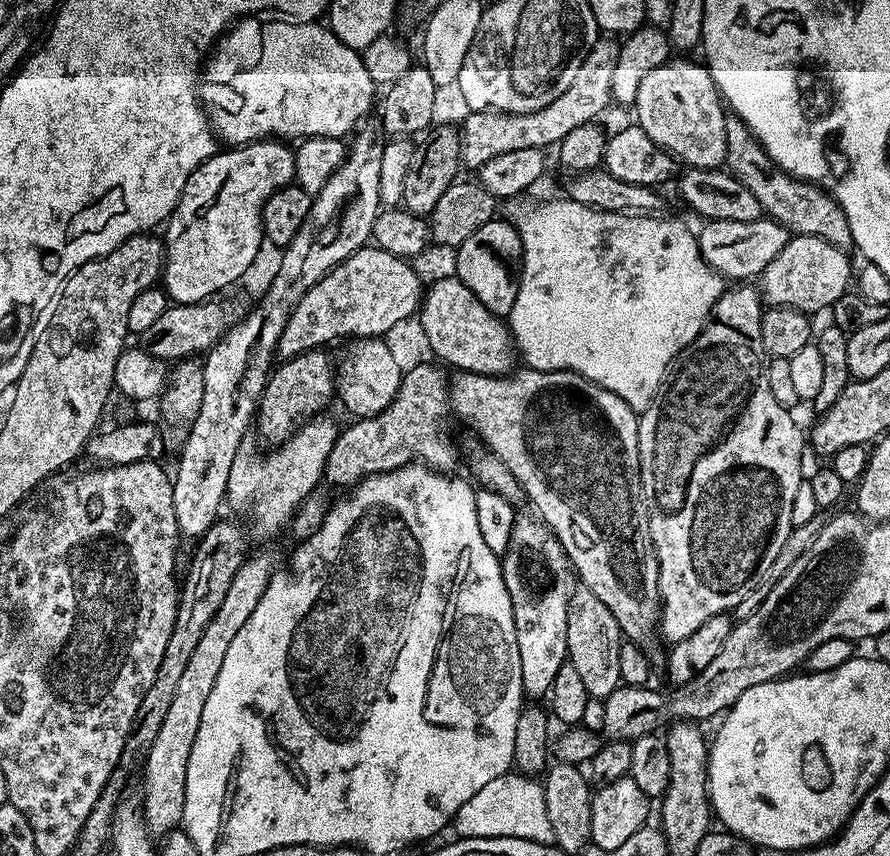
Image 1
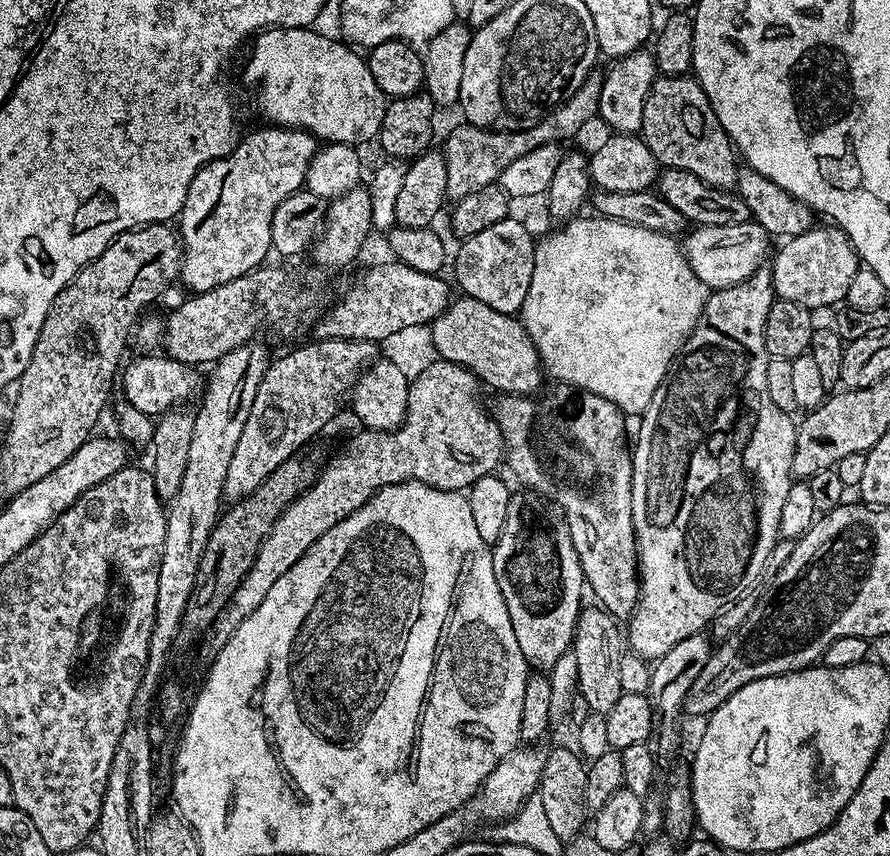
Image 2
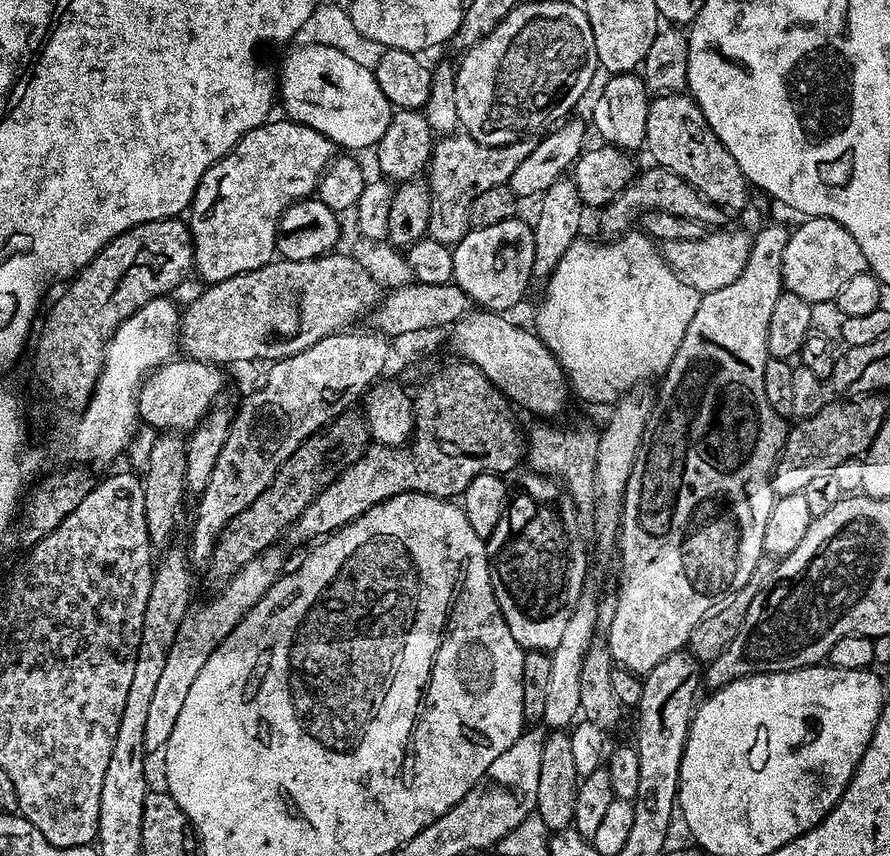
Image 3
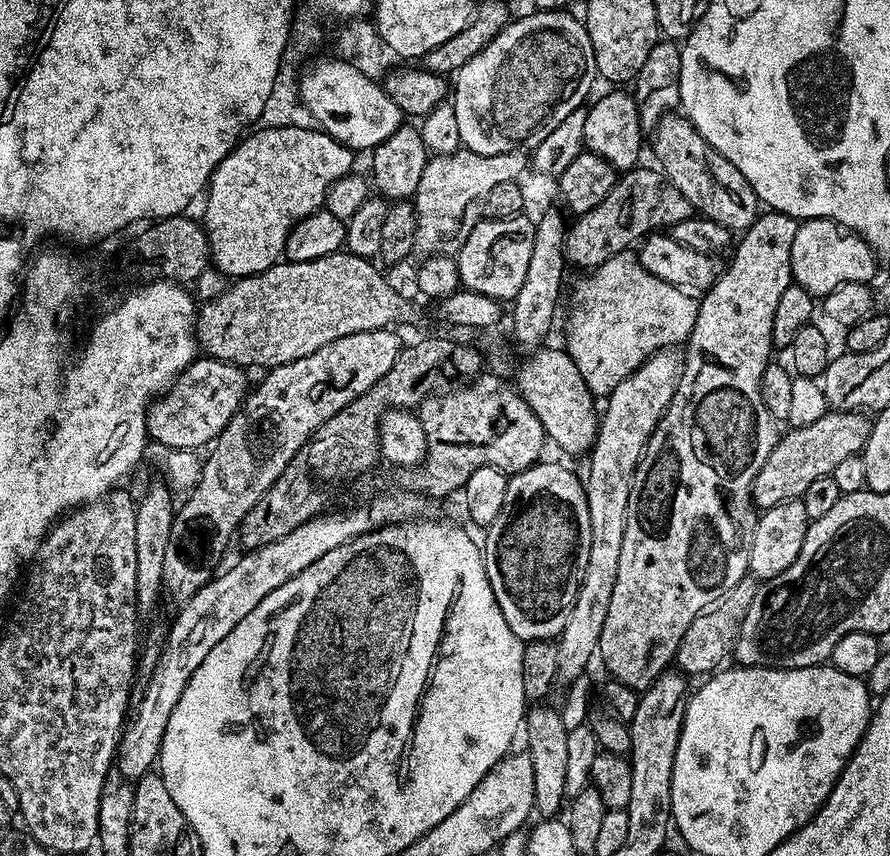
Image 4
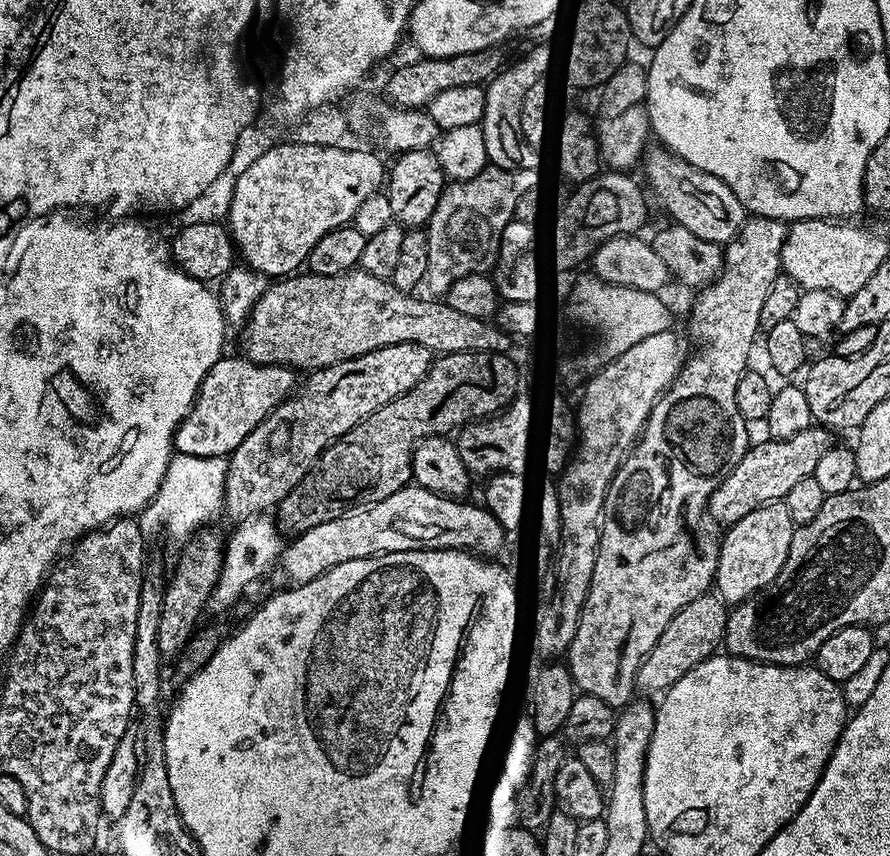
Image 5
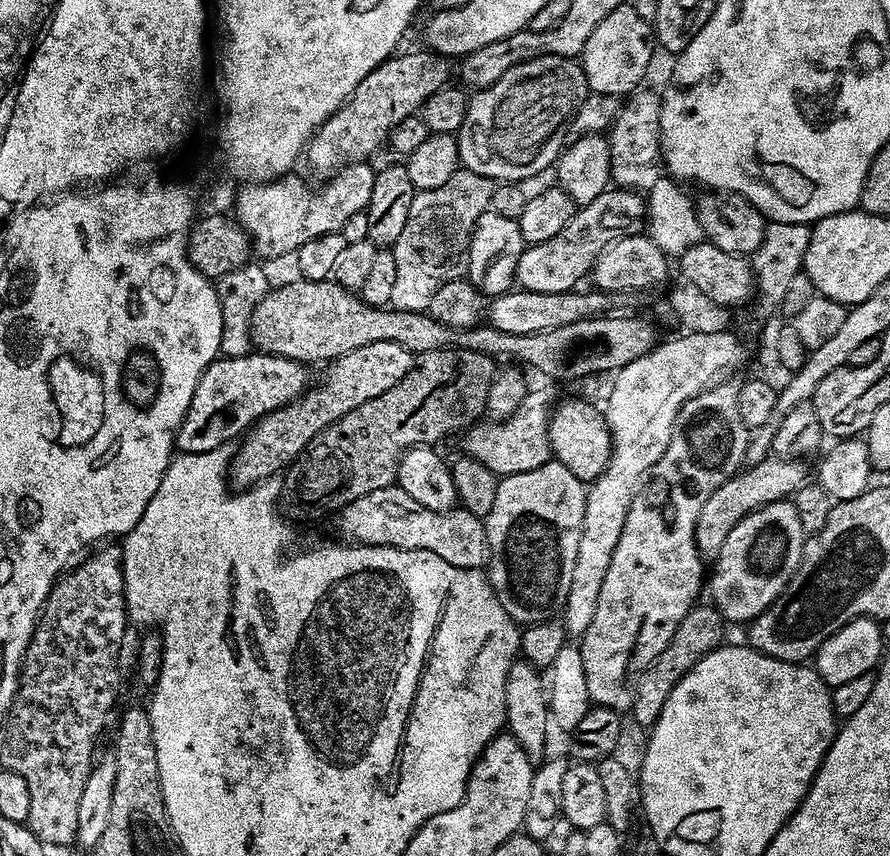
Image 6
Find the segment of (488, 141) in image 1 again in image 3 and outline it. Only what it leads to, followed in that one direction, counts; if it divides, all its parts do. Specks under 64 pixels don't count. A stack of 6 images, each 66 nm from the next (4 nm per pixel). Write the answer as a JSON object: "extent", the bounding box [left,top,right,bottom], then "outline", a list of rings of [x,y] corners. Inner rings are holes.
{"extent":[426,134,536,246],"outline":[[[467,134],[443,135],[435,141],[432,158],[426,169],[426,183],[432,194],[432,213],[428,236],[449,246],[455,246],[469,230],[468,205],[478,194],[491,187],[507,185],[510,174],[522,158],[534,150],[536,140],[525,138],[502,146],[483,144]]]}

